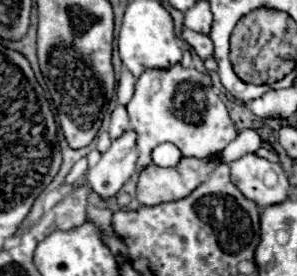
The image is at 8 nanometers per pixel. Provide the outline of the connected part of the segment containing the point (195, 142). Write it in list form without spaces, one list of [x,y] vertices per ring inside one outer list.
[[[175,64],[175,68],[169,68],[167,72],[143,72],[135,84],[135,94],[127,104],[127,112],[131,128],[137,134],[137,172],[151,164],[153,148],[163,142],[175,144],[183,156],[209,158],[219,156],[237,136],[227,106],[211,90],[209,74],[197,72],[195,68],[183,68],[181,64]]]

